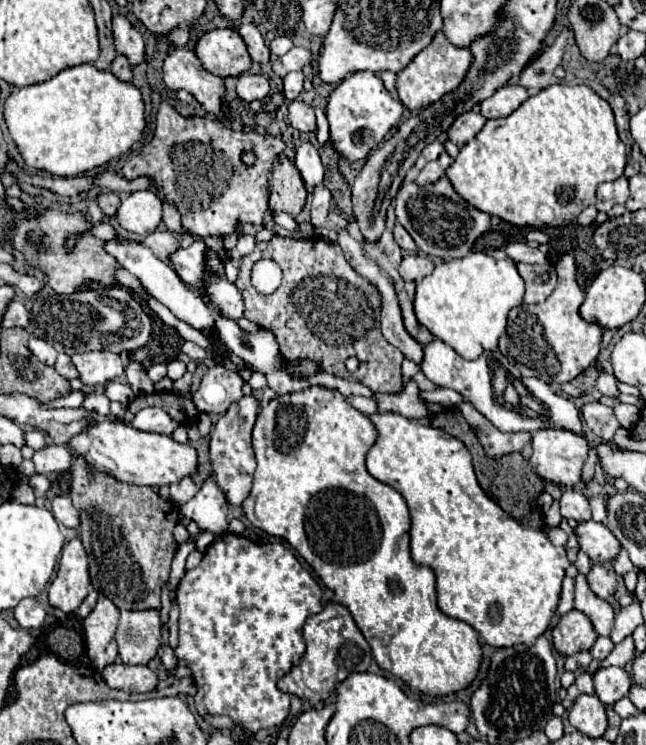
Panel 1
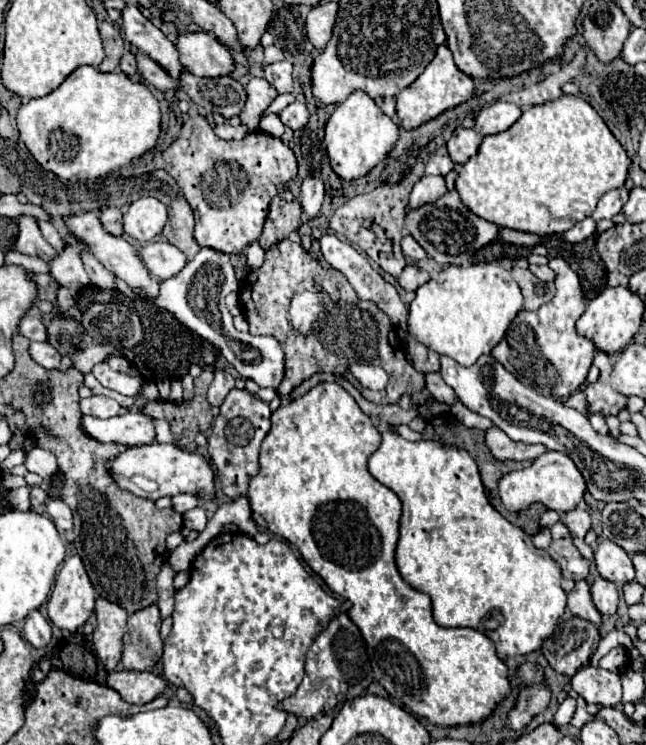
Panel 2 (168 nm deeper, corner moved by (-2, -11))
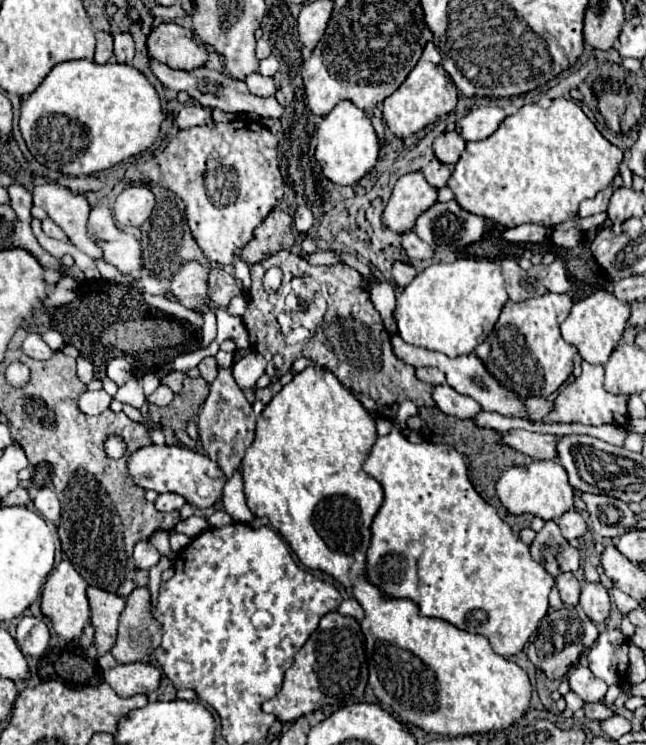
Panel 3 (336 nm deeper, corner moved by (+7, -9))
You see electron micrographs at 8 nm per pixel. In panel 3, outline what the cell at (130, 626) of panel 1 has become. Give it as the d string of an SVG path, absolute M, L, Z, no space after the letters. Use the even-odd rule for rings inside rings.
M146 587L134 589L126 599L126 607L120 615L118 639L112 647L112 655L118 663L146 661L160 645L162 627L152 617L150 593Z

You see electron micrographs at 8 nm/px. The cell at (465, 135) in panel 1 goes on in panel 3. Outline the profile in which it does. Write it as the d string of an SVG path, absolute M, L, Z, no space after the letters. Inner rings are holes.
M456 131L442 133L434 141L434 153L446 165L454 165L460 159L464 147L466 147L466 141Z

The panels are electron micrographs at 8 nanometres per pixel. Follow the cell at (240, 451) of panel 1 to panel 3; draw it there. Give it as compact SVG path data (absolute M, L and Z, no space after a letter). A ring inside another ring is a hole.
M220 369L218 377L212 381L210 395L198 413L198 429L206 455L224 471L226 479L230 479L240 469L244 453L254 443L256 435L256 413L252 411L252 405L244 397L242 389L236 385L230 369Z

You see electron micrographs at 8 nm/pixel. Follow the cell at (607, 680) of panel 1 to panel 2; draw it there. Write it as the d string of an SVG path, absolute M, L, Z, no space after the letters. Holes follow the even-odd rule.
M581 667L573 679L573 689L587 701L603 707L613 707L621 701L621 679L617 673L601 667Z

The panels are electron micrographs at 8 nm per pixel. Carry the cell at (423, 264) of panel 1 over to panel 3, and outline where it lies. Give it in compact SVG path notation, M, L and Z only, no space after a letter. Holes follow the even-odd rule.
M396 261L394 267L392 267L392 279L398 287L406 287L412 279L416 277L416 269L408 263L402 263L402 261Z

